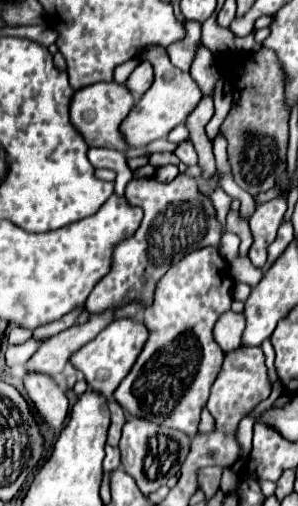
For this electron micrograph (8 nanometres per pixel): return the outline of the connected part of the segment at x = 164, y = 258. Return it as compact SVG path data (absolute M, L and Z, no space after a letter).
M178 175L170 183L158 183L150 179L132 179L126 187L128 205L140 207L144 219L140 229L120 243L112 251L112 267L106 277L102 277L86 299L88 313L100 313L110 305L126 305L132 301L152 303L158 279L186 253L220 243L220 225L216 221L216 211L208 197L198 193L198 181L186 175Z

